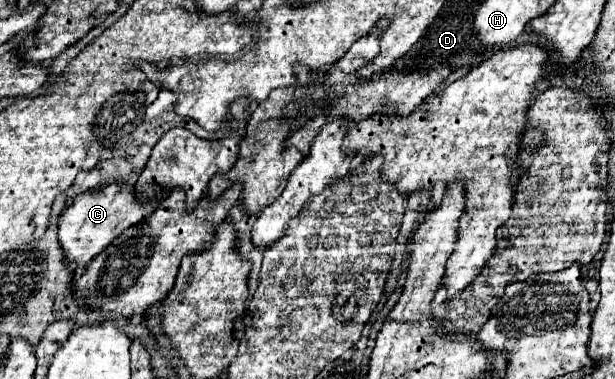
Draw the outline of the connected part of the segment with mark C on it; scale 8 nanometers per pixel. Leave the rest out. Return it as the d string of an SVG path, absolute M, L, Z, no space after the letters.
M107 184L101 192L79 194L73 206L65 208L59 216L59 244L63 252L63 264L77 268L89 266L91 260L113 242L123 230L137 224L153 212L153 206L147 200L137 200L133 188L121 190L119 184Z

